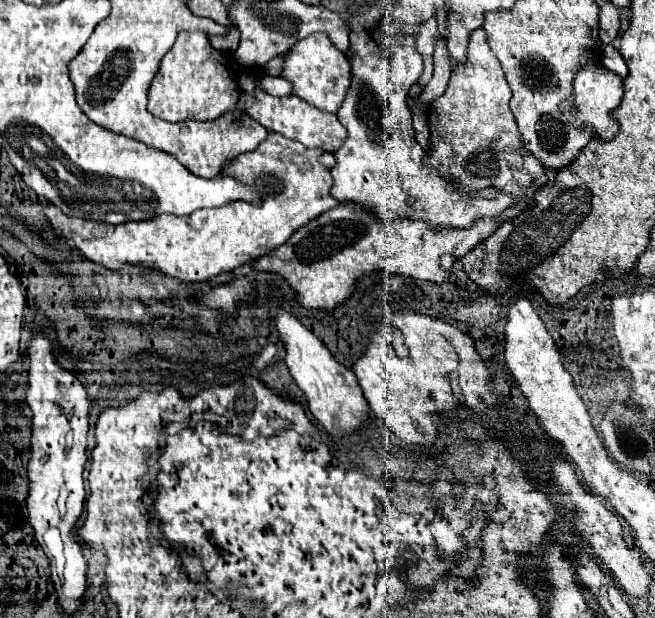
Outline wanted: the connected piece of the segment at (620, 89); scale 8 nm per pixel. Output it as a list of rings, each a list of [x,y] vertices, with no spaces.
[[[590,61],[584,65],[573,81],[574,101],[573,106],[576,111],[569,109],[570,103],[563,101],[560,104],[564,119],[575,127],[589,126],[594,129],[593,137],[610,140],[619,131],[619,123],[613,119],[612,111],[616,109],[624,95],[623,78],[608,69],[604,69],[598,61]]]

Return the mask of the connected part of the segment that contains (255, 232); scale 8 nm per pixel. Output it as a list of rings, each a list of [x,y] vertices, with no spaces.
[[[270,133],[268,139],[264,143],[260,143],[260,147],[252,153],[244,153],[238,159],[234,159],[226,171],[222,175],[232,175],[236,179],[242,179],[244,183],[252,183],[256,177],[262,175],[276,175],[282,181],[282,193],[280,195],[272,195],[268,199],[264,199],[262,207],[254,207],[250,203],[244,201],[236,201],[230,203],[226,207],[220,209],[200,209],[194,211],[188,217],[176,217],[176,215],[160,215],[148,221],[128,221],[122,225],[110,225],[104,221],[94,221],[94,219],[78,219],[78,217],[68,217],[64,215],[56,205],[46,205],[44,215],[46,221],[58,229],[58,233],[64,239],[72,239],[76,249],[92,263],[98,263],[106,269],[112,271],[120,271],[120,267],[124,263],[130,265],[142,265],[146,269],[154,269],[160,271],[164,275],[170,275],[172,279],[180,279],[180,281],[206,281],[212,279],[220,273],[230,273],[238,267],[242,267],[244,263],[258,259],[262,255],[266,255],[268,251],[280,247],[282,243],[288,241],[288,237],[302,225],[306,225],[308,221],[316,219],[320,213],[338,207],[338,201],[330,195],[330,187],[332,187],[332,175],[330,169],[334,167],[336,159],[332,153],[326,151],[316,151],[316,149],[308,149],[302,147],[300,143],[282,137],[280,133]]]

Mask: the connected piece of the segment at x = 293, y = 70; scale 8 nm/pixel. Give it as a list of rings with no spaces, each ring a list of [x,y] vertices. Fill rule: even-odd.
[[[314,33],[306,39],[300,39],[300,43],[292,45],[292,49],[284,53],[280,77],[292,83],[292,95],[304,99],[316,109],[336,113],[340,103],[344,103],[344,95],[348,93],[348,83],[352,81],[352,65],[348,63],[346,55],[342,55],[332,45],[332,41],[328,41],[324,33]]]

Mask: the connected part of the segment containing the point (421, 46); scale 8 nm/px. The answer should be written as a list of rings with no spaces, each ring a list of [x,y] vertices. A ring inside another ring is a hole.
[[[436,17],[424,21],[420,27],[418,27],[418,33],[416,33],[416,49],[418,53],[422,55],[424,59],[424,73],[420,77],[420,85],[424,87],[430,77],[432,77],[432,53],[434,53],[434,39],[436,39]]]

